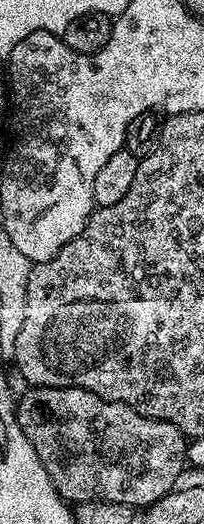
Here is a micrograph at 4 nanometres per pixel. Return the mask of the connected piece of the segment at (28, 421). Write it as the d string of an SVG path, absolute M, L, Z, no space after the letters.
M30 387L16 405L18 422L24 435L36 447L44 471L67 503L111 501L135 507L156 503L165 493L174 492L178 477L187 468L188 438L167 421L145 417L119 401L106 401L92 391L76 387Z

